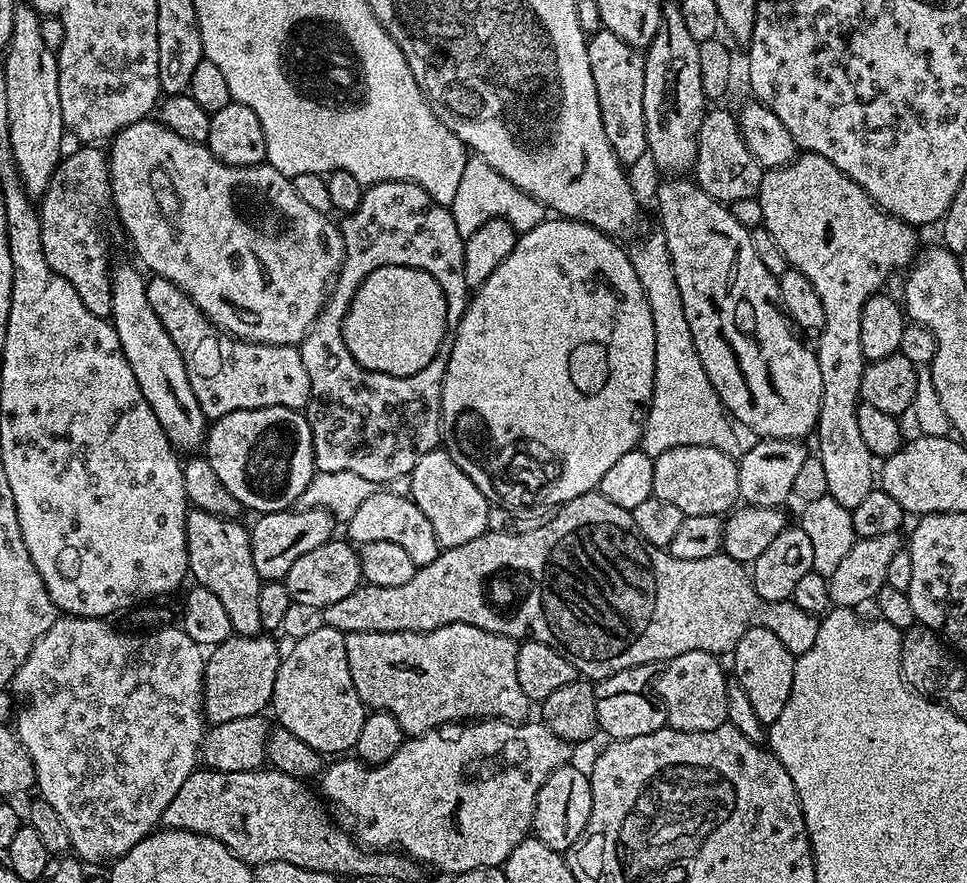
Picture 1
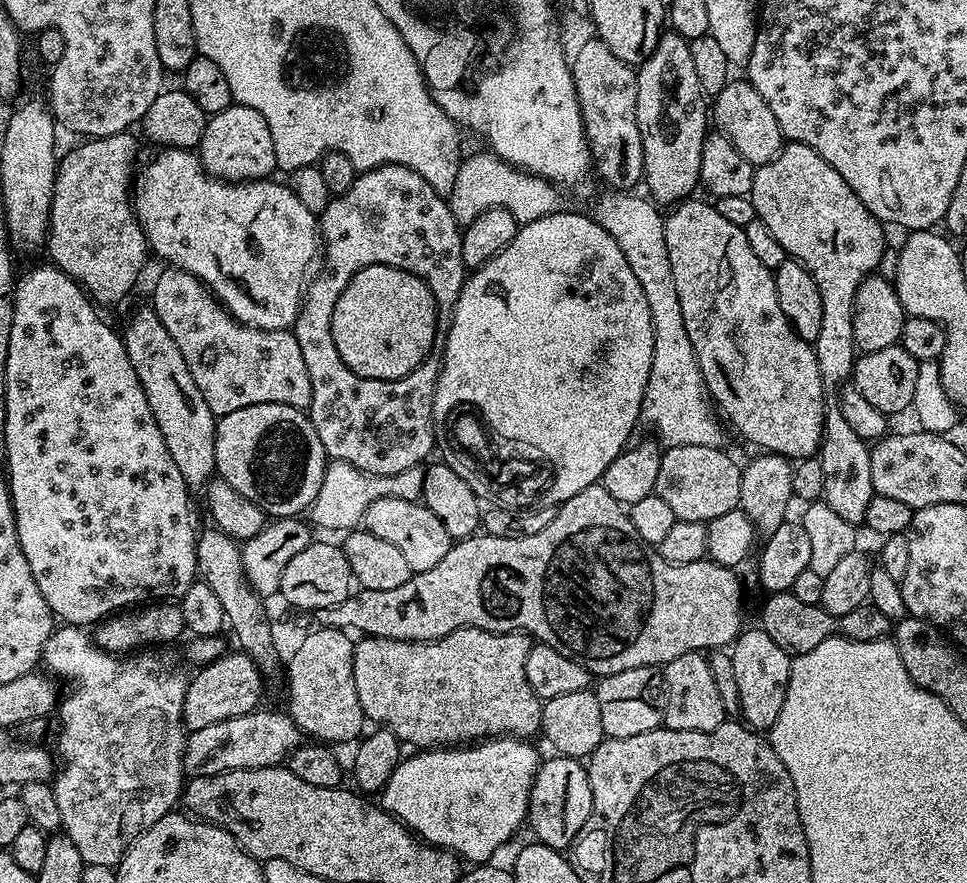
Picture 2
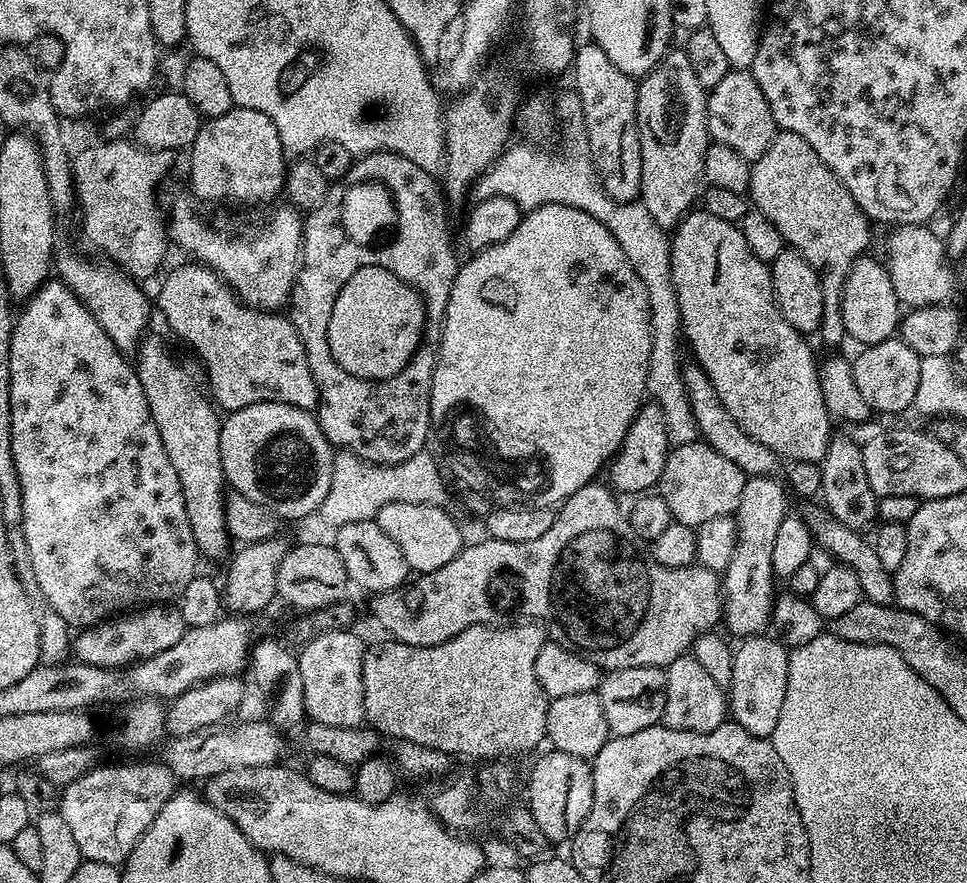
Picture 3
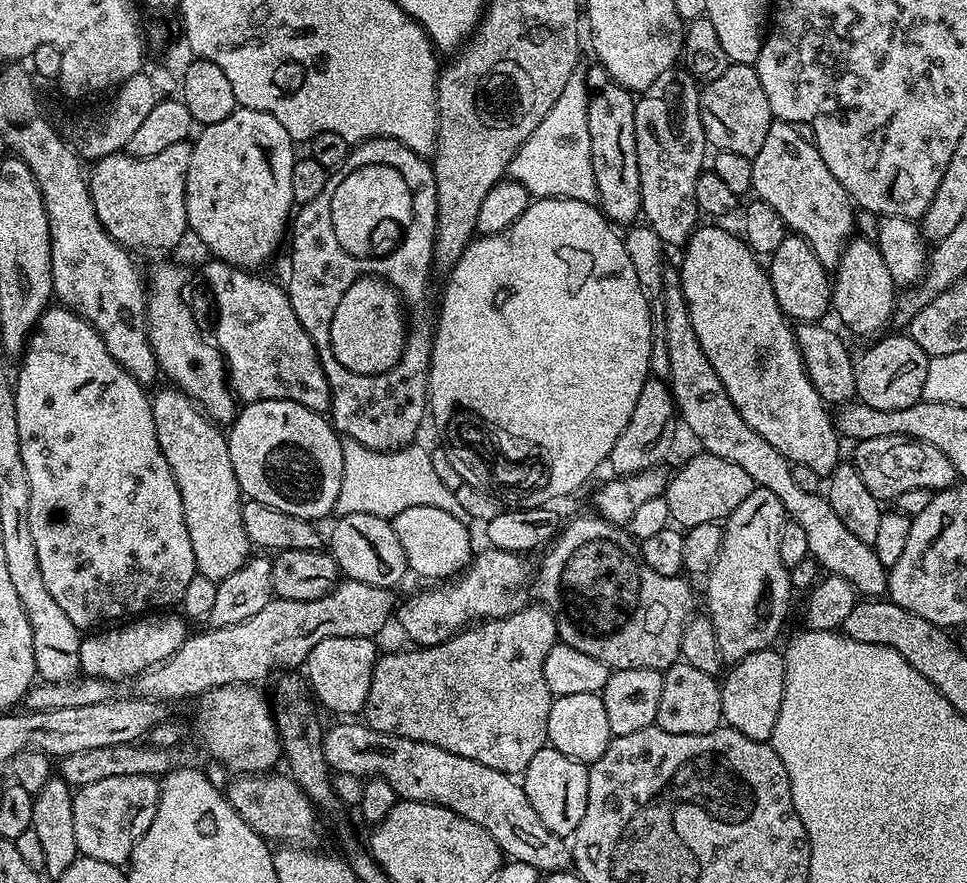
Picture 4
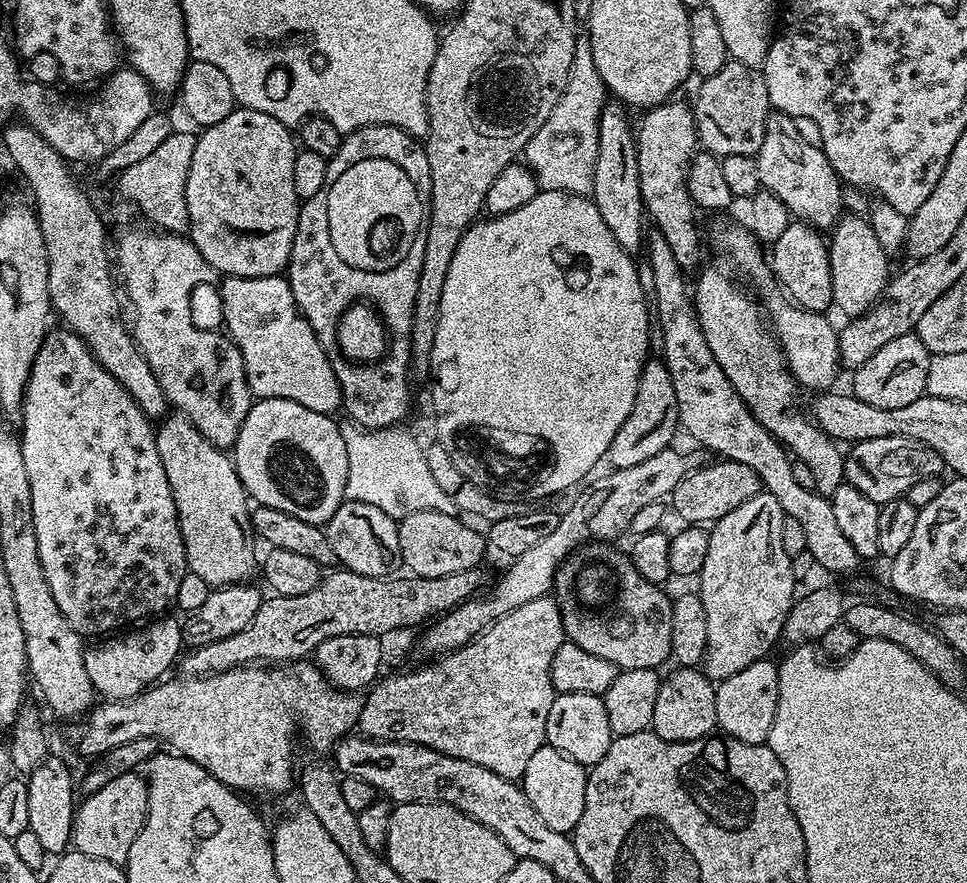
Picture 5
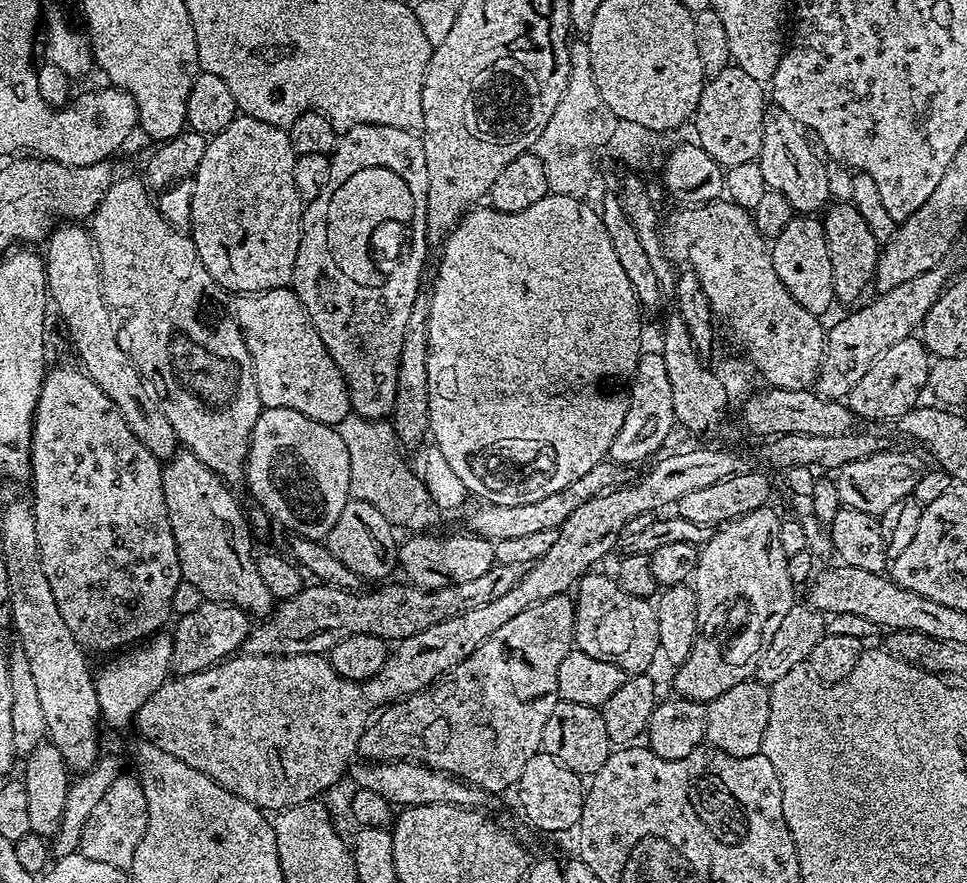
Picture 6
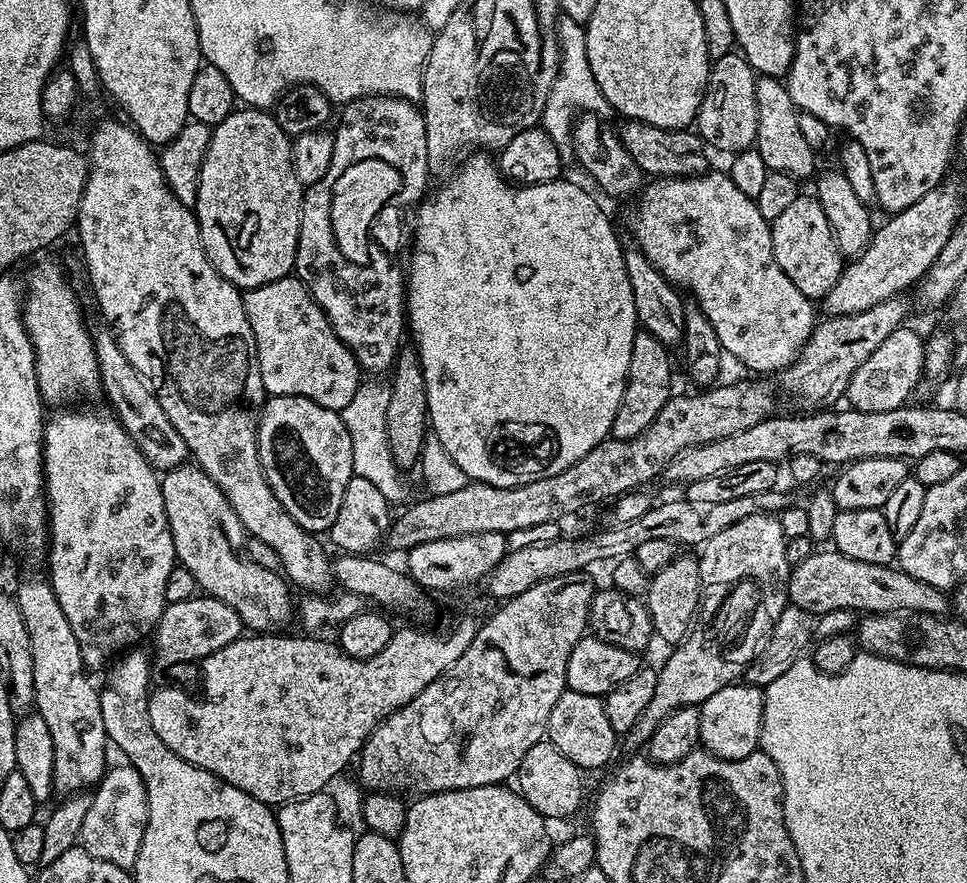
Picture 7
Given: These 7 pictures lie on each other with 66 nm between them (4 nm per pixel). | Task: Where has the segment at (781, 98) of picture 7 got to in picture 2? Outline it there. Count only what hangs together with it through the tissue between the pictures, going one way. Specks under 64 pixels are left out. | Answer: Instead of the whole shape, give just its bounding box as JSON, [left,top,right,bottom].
[750,143,885,390]

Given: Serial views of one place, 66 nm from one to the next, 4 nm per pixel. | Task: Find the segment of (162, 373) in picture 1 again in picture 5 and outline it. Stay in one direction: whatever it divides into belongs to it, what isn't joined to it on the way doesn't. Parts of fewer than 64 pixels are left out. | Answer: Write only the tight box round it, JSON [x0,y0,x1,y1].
[155,414,258,590]

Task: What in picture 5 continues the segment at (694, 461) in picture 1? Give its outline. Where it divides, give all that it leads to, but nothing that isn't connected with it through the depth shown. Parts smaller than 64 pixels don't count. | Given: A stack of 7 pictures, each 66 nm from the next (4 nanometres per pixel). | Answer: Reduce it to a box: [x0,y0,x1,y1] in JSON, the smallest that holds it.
[670,458,762,526]

